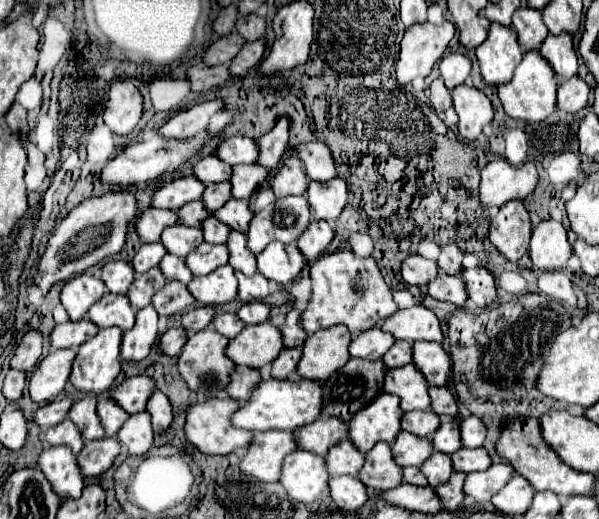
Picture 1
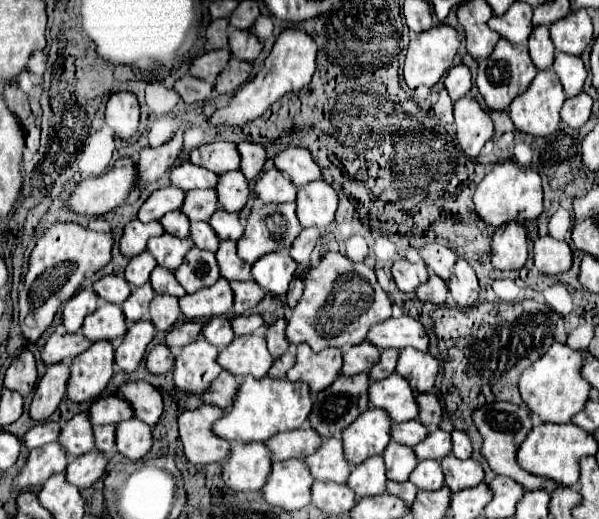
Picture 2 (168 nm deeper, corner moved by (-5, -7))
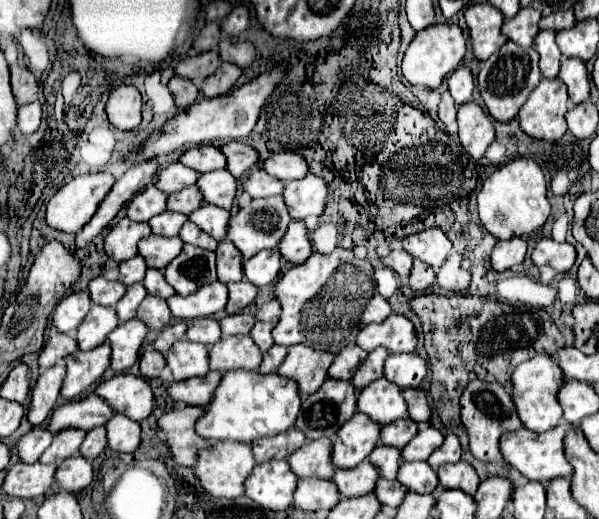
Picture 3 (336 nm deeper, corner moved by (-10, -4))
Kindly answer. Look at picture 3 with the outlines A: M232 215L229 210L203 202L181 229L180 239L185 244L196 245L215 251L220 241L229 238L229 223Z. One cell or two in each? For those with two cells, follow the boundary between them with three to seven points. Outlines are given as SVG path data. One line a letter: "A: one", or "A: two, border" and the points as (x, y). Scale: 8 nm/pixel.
A: two, border (189, 220), (195, 222), (218, 242)

